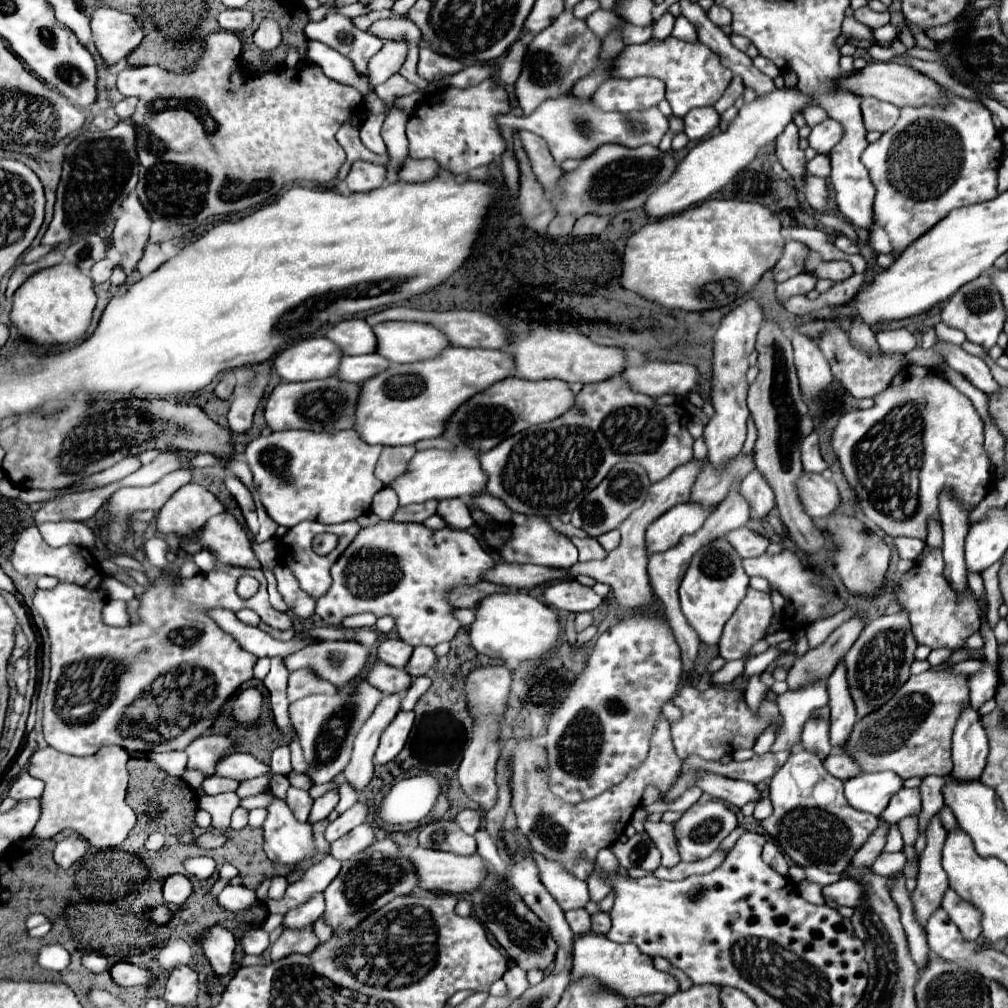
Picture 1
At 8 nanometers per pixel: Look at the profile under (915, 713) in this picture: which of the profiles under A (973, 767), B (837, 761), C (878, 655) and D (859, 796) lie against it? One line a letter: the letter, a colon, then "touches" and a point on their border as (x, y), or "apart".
A: touches (951, 741)
B: touches (855, 760)
C: touches (887, 701)
D: touches (885, 770)

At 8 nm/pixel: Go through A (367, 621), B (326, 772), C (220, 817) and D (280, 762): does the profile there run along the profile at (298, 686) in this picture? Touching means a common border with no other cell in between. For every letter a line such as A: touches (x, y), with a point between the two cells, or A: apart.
A: apart
B: touches (316, 694)
C: apart
D: apart

